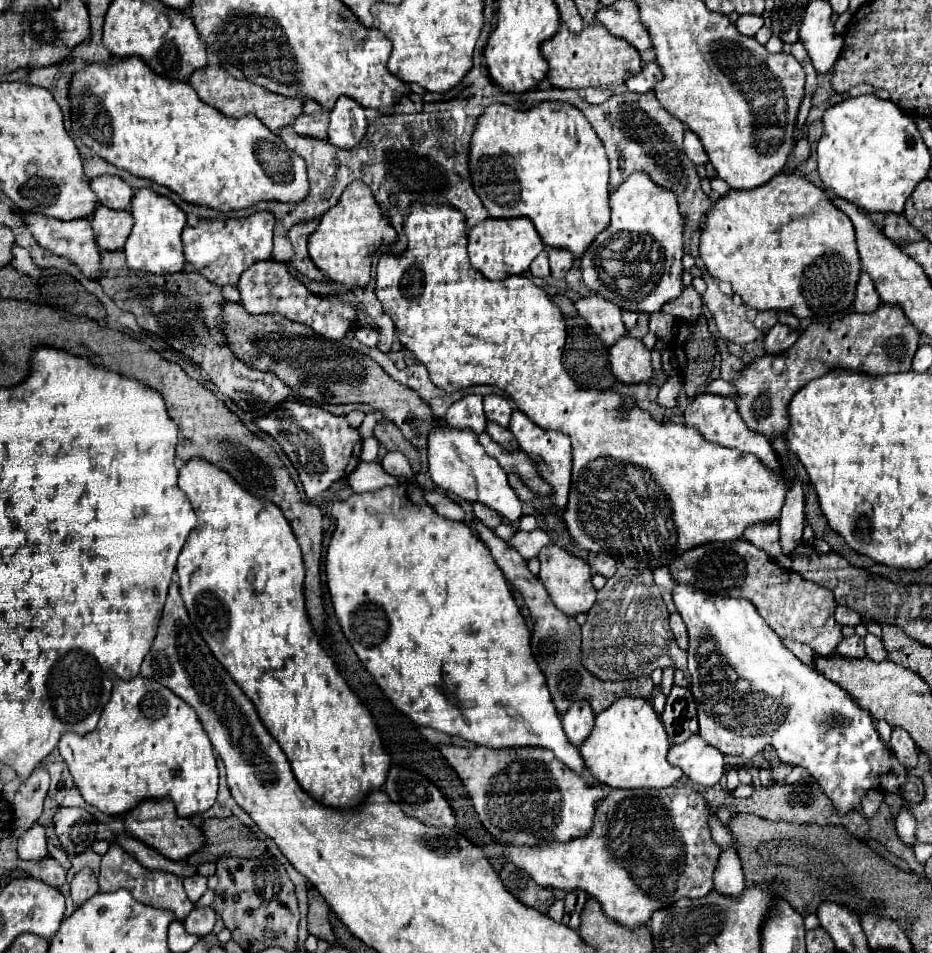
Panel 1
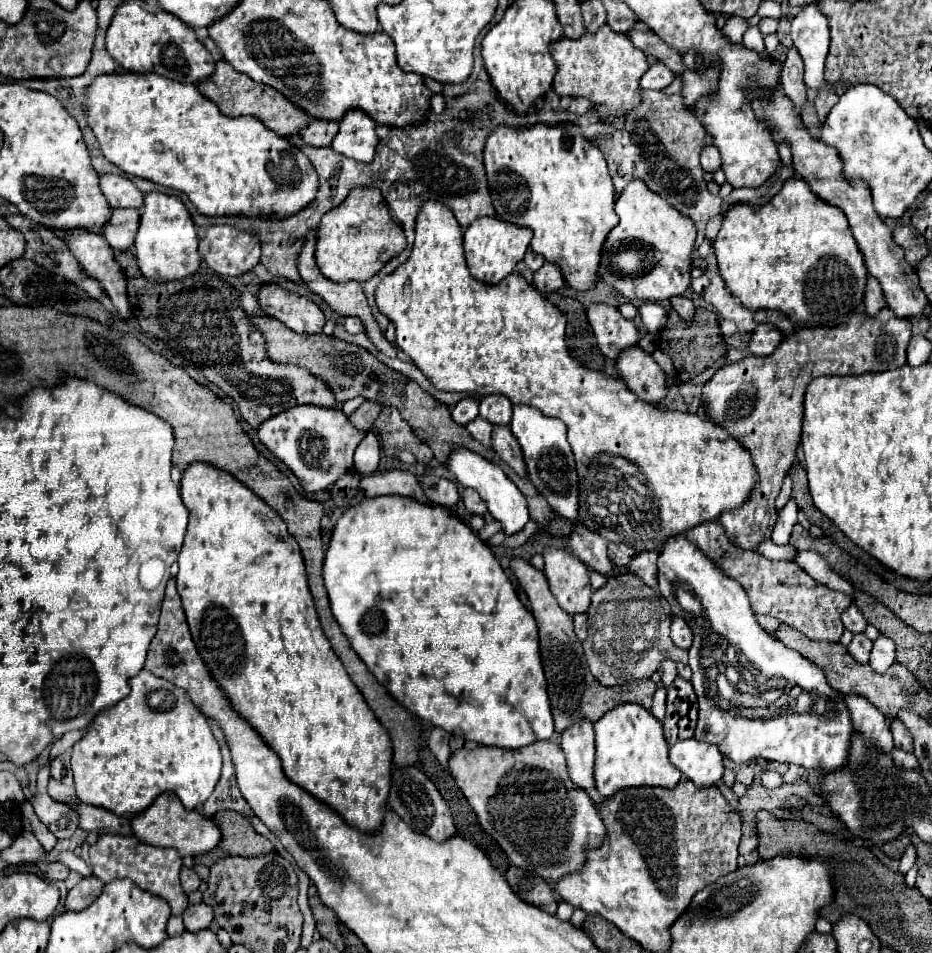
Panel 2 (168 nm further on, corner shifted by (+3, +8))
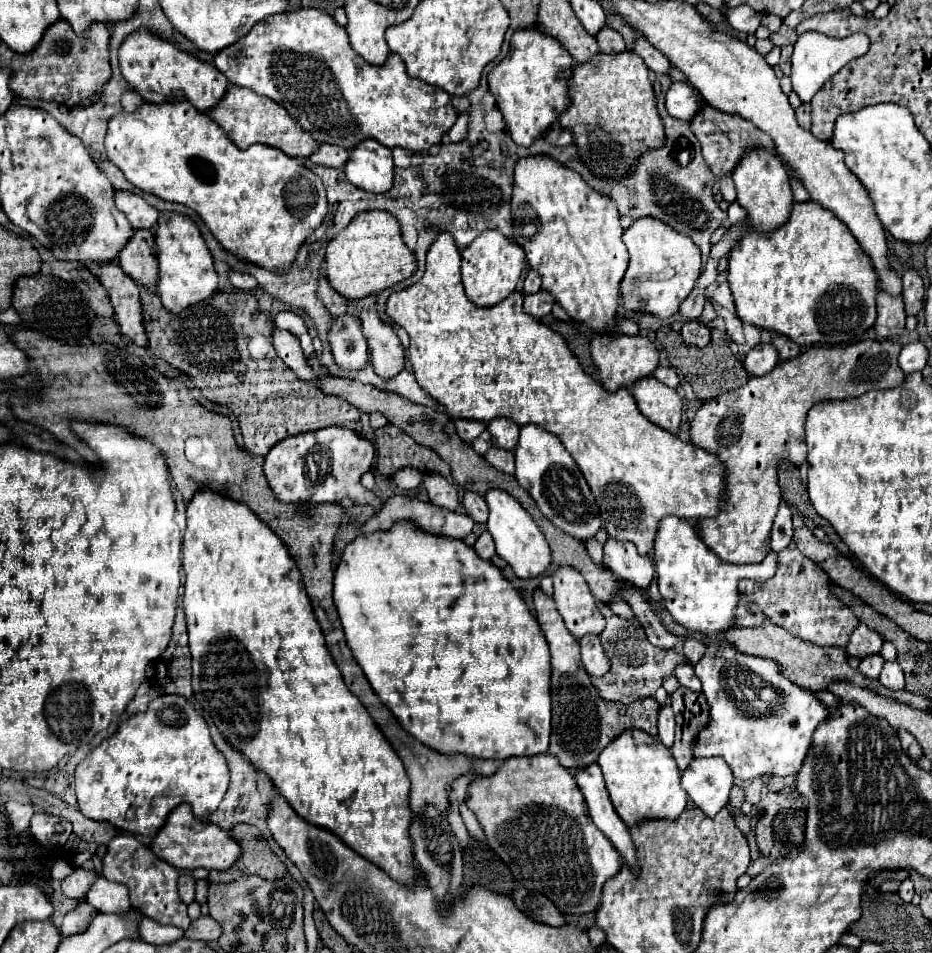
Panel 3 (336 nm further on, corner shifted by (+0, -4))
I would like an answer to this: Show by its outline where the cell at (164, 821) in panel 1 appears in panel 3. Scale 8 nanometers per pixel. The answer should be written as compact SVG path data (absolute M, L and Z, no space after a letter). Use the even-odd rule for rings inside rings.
M179 805L163 825L163 829L157 833L153 847L157 857L167 861L169 865L177 869L229 869L239 857L241 857L241 847L239 843L229 835L229 831L219 829L217 825L211 825L209 821L203 821L193 815L191 805Z

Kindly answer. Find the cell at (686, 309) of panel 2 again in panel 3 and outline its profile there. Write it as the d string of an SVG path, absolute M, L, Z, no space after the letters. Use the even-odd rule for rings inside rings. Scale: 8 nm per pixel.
M685 321L681 335L687 345L695 347L705 347L711 341L711 329L701 321Z

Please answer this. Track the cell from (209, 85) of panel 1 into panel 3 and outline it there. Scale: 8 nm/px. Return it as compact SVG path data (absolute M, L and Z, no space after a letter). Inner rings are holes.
M229 87L227 97L223 103L219 103L215 109L211 109L209 117L227 133L227 137L239 147L247 149L253 143L263 143L269 147L275 147L283 151L289 157L311 157L319 145L313 141L313 137L299 129L299 123L293 121L293 117L275 101L269 97L261 97L253 93L251 89L243 87Z

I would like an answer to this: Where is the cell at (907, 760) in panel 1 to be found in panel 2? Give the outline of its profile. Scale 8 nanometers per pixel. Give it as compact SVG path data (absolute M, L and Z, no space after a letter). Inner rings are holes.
M894 719L892 725L890 725L890 731L894 735L894 745L900 747L900 749L904 749L906 753L912 753L912 737L910 737L908 729L902 725L902 721Z

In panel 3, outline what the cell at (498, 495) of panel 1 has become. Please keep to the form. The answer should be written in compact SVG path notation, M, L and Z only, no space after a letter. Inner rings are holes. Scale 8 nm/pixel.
M499 489L487 493L485 501L489 505L487 527L497 545L497 555L501 555L511 565L515 575L521 579L543 575L551 567L551 549L547 545L547 539L543 537L543 533L531 519L531 515L511 495L507 495Z

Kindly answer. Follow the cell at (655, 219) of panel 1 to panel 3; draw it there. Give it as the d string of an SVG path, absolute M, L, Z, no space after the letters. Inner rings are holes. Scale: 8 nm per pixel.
M651 217L635 221L623 233L623 243L627 245L631 259L621 283L621 301L625 309L657 315L661 319L675 315L681 301L687 299L695 281L701 275L699 247L689 237L675 233L675 229Z

